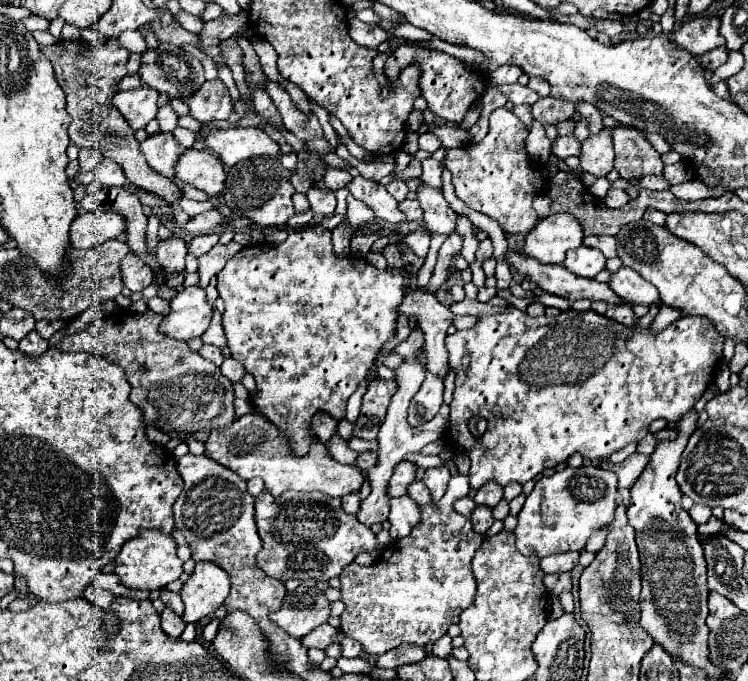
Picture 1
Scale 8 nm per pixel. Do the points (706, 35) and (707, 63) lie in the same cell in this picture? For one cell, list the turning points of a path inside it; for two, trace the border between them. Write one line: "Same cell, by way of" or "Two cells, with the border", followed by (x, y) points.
Two cells, with the border (698, 58), (699, 56), (708, 53), (708, 51), (718, 48), (720, 45), (725, 45)

